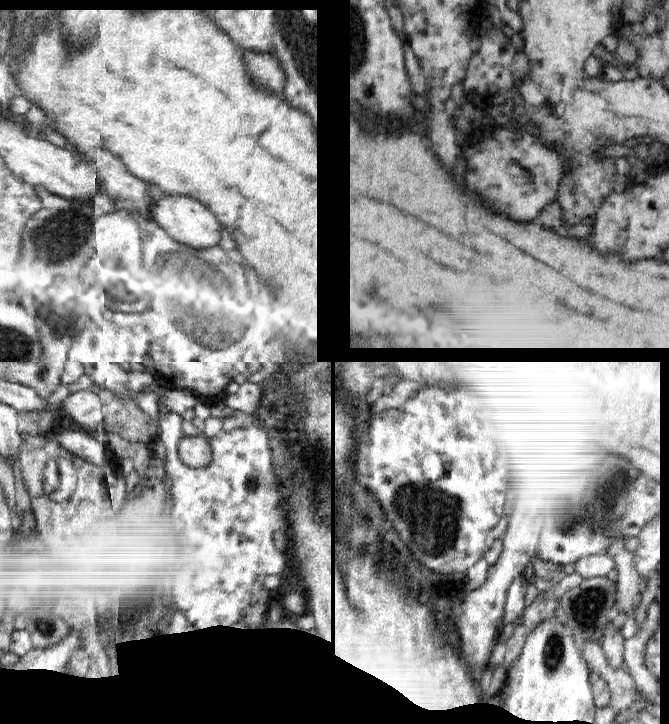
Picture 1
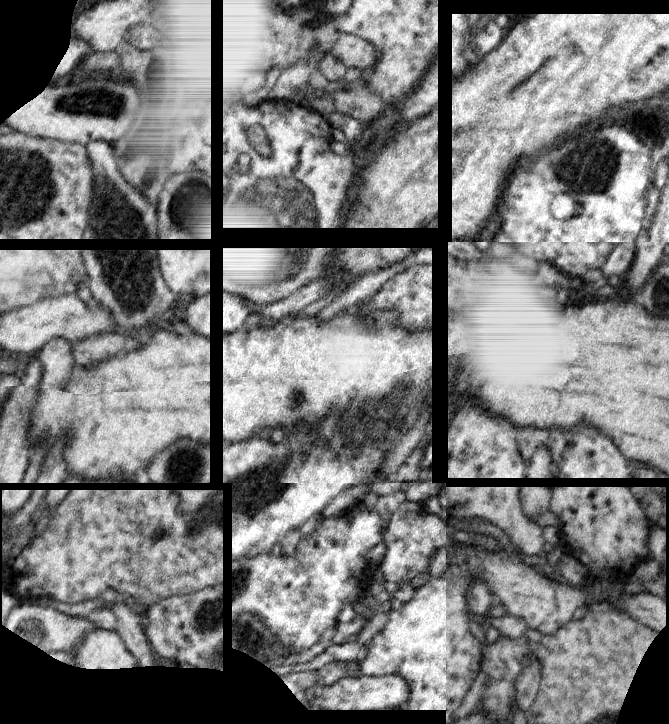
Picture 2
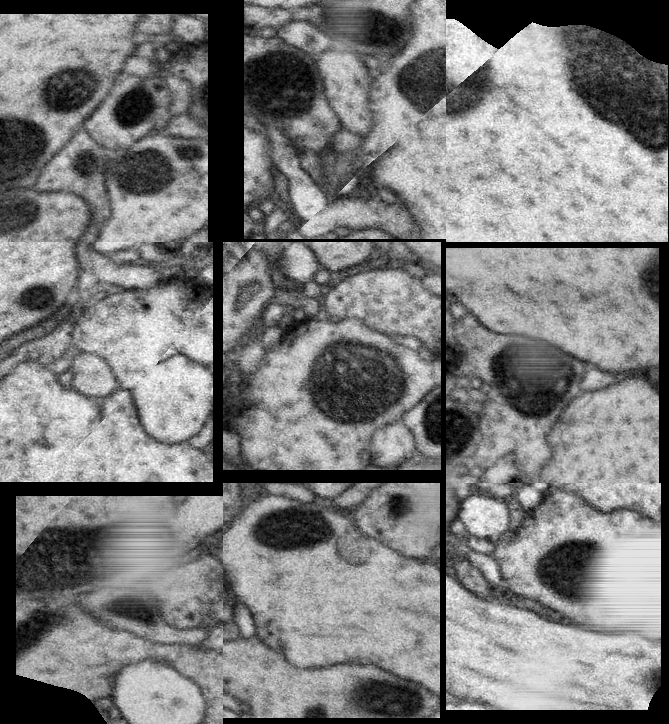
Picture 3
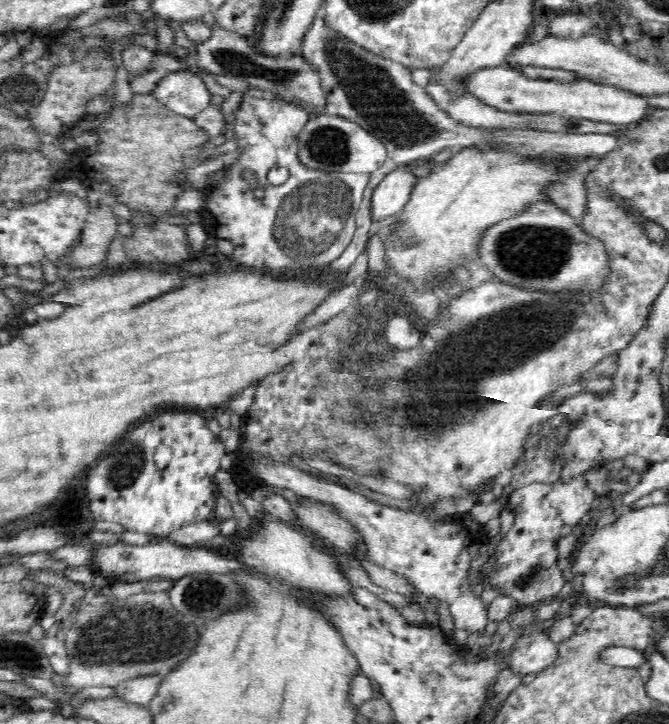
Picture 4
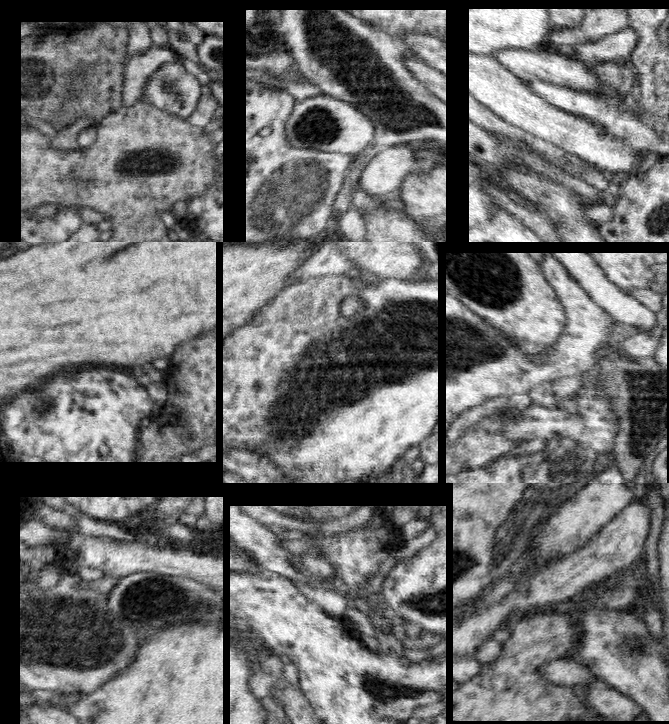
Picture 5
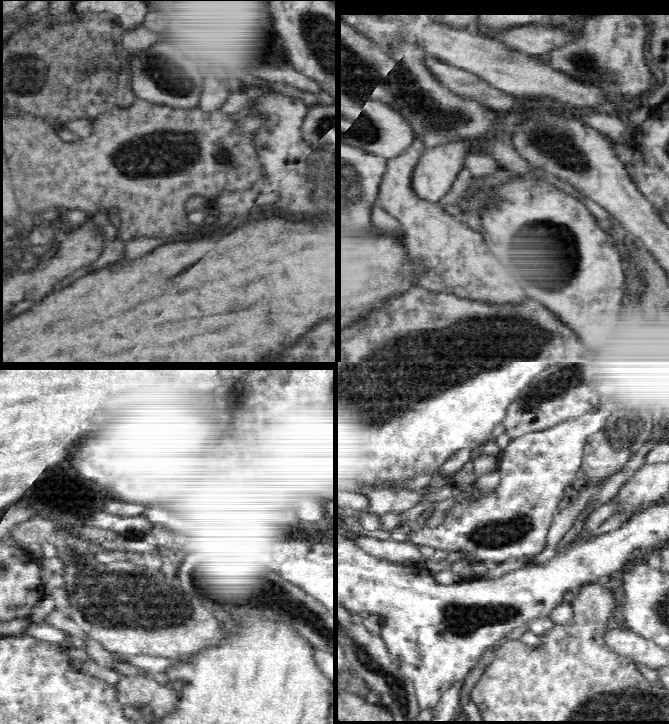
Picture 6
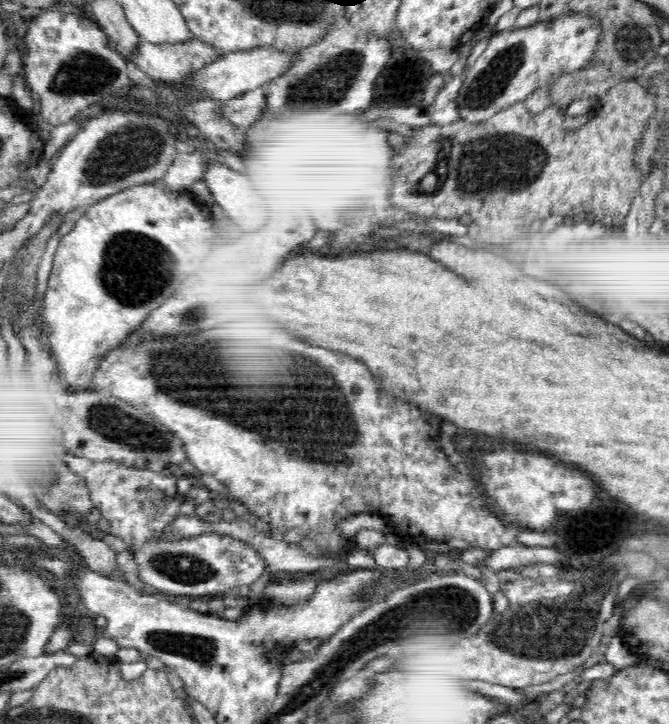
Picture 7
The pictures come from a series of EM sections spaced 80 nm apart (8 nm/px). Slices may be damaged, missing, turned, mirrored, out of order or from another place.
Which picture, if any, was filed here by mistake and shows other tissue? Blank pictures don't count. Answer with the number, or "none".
3

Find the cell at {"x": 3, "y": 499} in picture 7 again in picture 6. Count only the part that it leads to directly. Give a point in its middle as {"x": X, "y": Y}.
{"x": 652, "y": 482}

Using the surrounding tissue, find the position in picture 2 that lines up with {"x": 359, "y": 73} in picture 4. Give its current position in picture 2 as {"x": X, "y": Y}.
{"x": 105, "y": 205}

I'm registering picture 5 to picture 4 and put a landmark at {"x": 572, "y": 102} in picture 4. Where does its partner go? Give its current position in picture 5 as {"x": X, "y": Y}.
{"x": 575, "y": 136}

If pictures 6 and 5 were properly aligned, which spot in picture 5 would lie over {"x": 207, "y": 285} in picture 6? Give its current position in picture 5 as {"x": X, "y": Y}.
{"x": 139, "y": 273}

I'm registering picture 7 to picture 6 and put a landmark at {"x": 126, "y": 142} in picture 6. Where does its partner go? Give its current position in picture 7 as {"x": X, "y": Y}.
{"x": 532, "y": 140}

